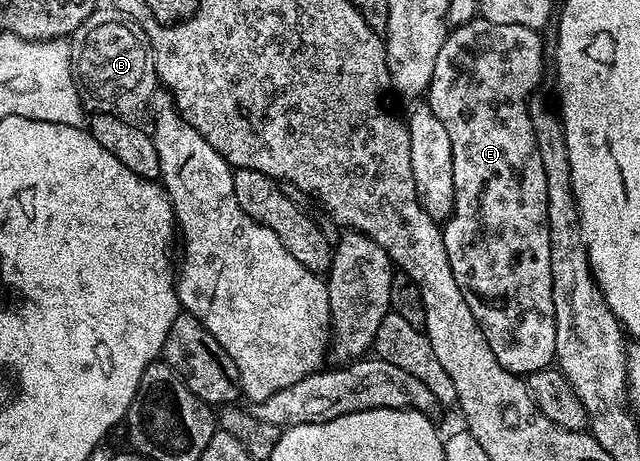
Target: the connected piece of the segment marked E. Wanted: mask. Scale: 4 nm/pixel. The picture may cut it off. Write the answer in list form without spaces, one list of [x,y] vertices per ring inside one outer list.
[[[482,18],[470,20],[464,25],[462,32],[465,32],[461,36],[462,42],[465,43],[462,48],[459,37],[453,34],[446,35],[443,46],[439,50],[439,58],[435,58],[435,74],[431,74],[427,93],[429,109],[433,111],[435,118],[439,118],[439,122],[443,122],[443,126],[447,126],[447,135],[451,137],[453,213],[448,220],[444,221],[441,230],[443,246],[447,246],[451,274],[455,274],[455,282],[459,290],[463,290],[463,298],[467,306],[471,306],[471,314],[475,314],[475,322],[479,322],[487,338],[487,346],[491,346],[491,354],[499,358],[499,366],[525,378],[530,372],[549,368],[554,363],[557,354],[555,350],[555,302],[551,298],[553,275],[551,274],[551,234],[547,218],[547,170],[543,170],[543,158],[539,156],[539,146],[535,140],[535,126],[529,117],[529,104],[527,103],[534,95],[532,92],[540,86],[541,75],[545,72],[545,44],[541,41],[540,31],[523,25],[496,25],[495,22]]]

